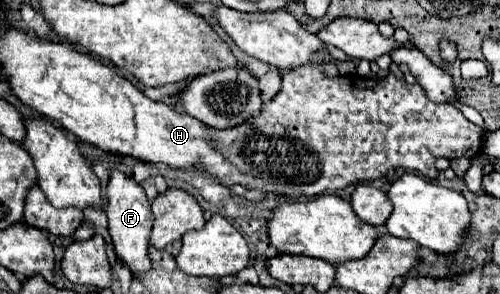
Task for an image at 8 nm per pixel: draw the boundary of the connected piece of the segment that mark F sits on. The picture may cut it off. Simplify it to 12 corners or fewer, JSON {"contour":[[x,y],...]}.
{"contour":[[109,173],[105,213],[117,257],[147,271],[151,203],[131,175]]}

